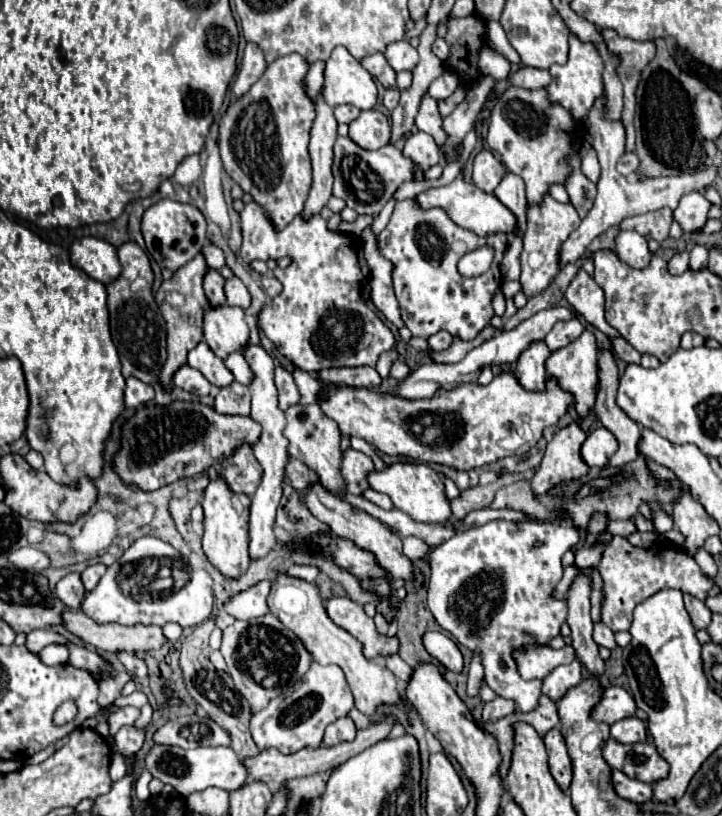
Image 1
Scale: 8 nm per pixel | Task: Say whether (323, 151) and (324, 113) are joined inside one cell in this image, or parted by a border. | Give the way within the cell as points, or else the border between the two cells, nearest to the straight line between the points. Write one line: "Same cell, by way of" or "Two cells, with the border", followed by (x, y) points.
Same cell, by way of (319, 130)

